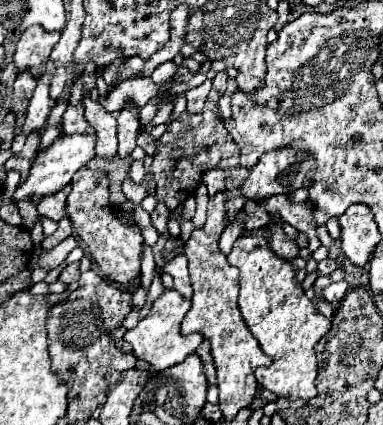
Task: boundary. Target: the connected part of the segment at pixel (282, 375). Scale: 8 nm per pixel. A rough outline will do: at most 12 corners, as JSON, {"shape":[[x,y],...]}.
{"shape":[[240,236],[242,318],[272,358],[262,388],[314,398],[330,320],[262,236]]}

